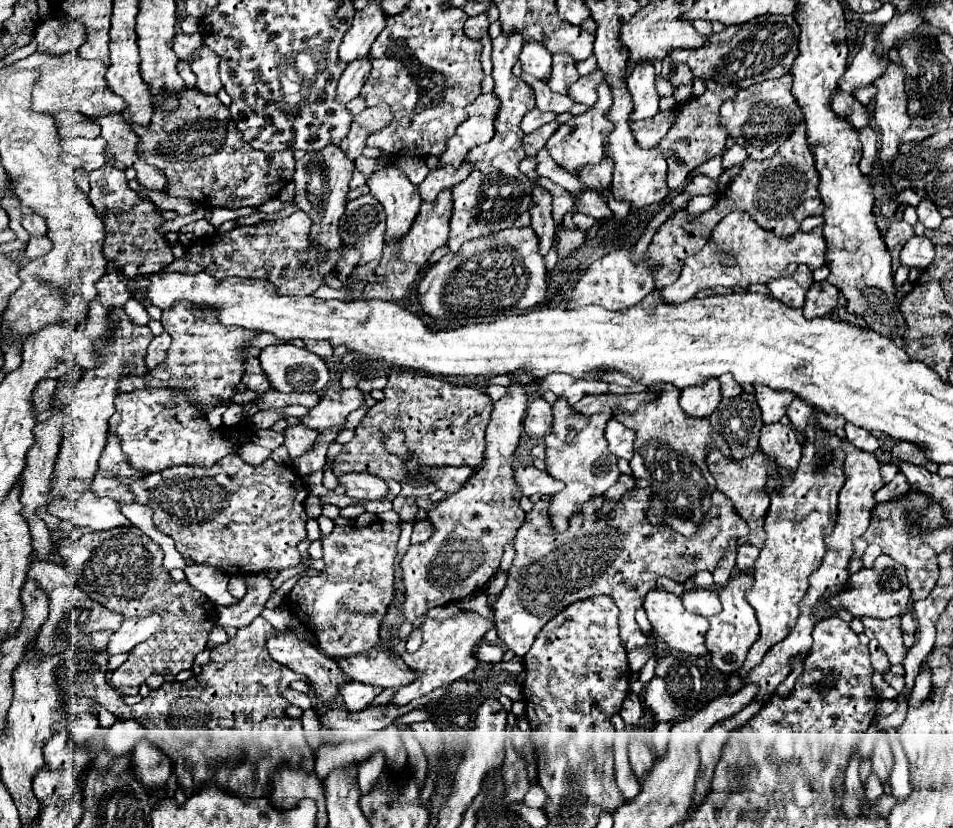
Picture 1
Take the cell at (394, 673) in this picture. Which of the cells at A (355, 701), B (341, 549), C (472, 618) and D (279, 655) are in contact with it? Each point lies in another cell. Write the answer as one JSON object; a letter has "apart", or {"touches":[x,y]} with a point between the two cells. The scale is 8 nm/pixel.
{"A":{"touches":[368,684]},"B":{"touches":[358,654]},"C":{"touches":[409,669]},"D":{"touches":[343,673]}}

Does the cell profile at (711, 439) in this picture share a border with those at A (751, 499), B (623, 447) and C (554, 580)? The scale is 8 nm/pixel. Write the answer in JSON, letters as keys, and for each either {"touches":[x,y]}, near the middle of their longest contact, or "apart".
{"A":{"touches":[708,467]},"B":{"touches":[628,428]},"C":{"touches":[670,526]}}

